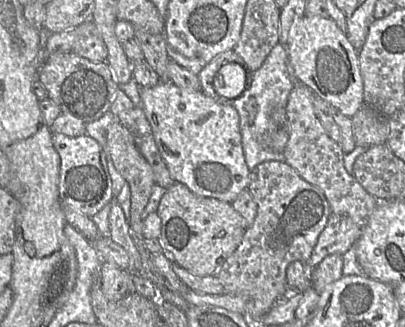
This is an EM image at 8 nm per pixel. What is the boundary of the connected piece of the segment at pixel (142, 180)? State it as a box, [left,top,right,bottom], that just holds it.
[106,119,155,233]

